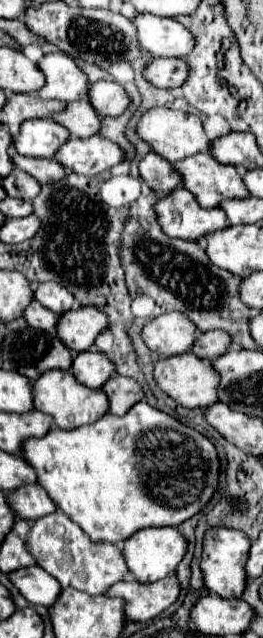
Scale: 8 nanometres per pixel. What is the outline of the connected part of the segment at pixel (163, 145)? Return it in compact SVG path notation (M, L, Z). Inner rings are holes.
M163 107L151 109L141 117L137 131L139 131L141 139L145 139L153 147L153 151L159 153L161 157L165 157L169 163L177 163L189 155L197 155L197 153L211 149L211 141L207 139L205 131L203 131L201 119L197 115L185 113L185 111L173 111L173 109L163 109Z

